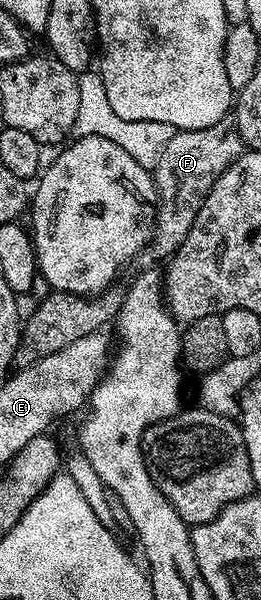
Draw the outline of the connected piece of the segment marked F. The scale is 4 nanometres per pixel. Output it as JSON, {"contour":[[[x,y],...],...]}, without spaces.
{"contour":[[[232,121],[211,124],[211,128],[178,130],[171,136],[167,148],[151,171],[157,189],[157,205],[153,219],[153,236],[149,245],[137,255],[138,267],[149,268],[172,258],[187,236],[207,192],[219,180],[222,172],[243,153],[241,134]]]}

